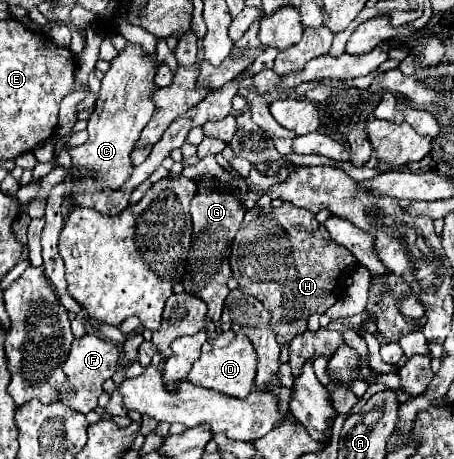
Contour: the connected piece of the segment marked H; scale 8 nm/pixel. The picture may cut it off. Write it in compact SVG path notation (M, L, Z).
M282 204L280 208L268 208L266 212L262 208L246 210L244 222L232 242L230 268L232 268L232 278L238 282L238 290L248 296L254 296L270 312L270 326L276 334L276 342L282 348L296 334L302 334L306 330L308 318L312 314L324 314L330 306L334 306L338 298L342 298L346 290L346 280L358 268L358 260L352 252L348 252L344 246L336 244L330 238L328 230L324 228L324 224L316 220L314 212Z

